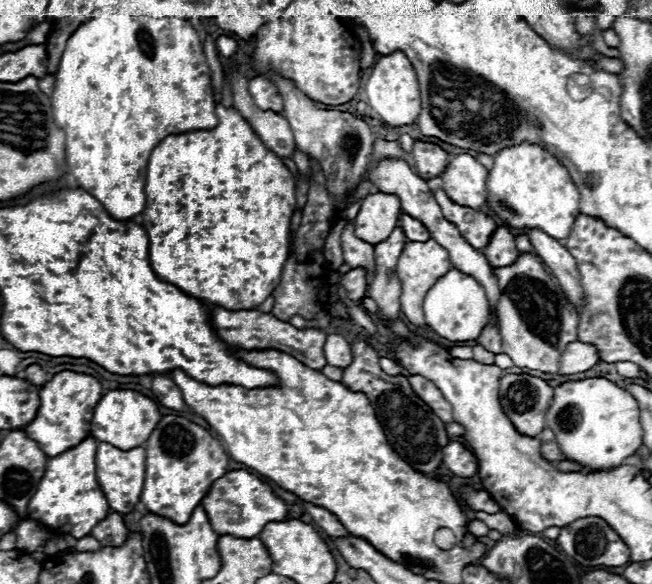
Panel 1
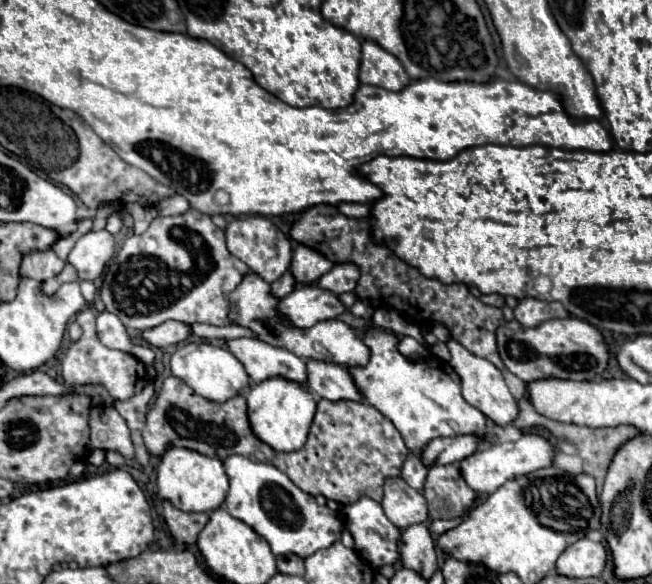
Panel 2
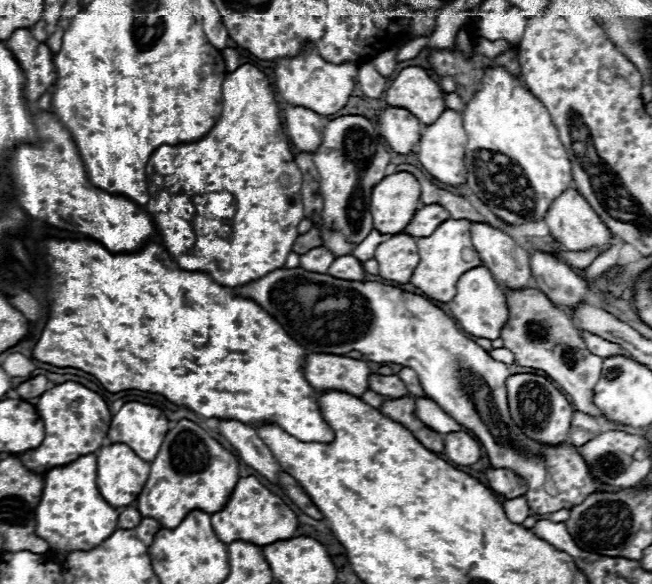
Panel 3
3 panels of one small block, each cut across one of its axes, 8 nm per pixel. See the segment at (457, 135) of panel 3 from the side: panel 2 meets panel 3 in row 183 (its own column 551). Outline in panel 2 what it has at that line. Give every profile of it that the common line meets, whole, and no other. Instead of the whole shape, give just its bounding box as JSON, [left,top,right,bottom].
[460,423,556,494]

